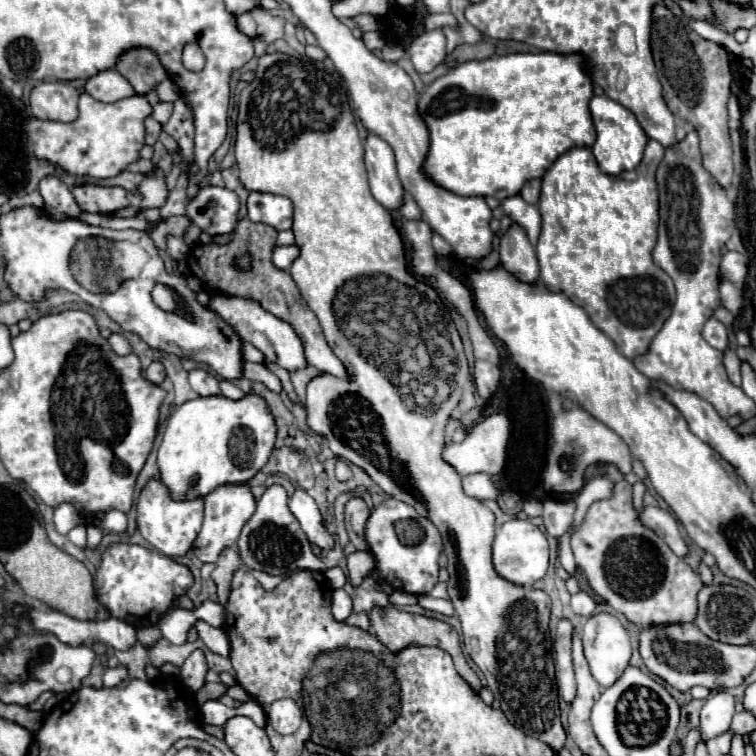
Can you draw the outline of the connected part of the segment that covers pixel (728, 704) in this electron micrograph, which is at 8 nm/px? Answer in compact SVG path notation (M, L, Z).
M725 690L713 692L701 708L701 726L699 726L701 740L707 742L727 732L733 714L735 714L735 698Z

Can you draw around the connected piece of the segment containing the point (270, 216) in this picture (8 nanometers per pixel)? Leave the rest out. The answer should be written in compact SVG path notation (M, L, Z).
M251 192L247 198L249 218L253 222L263 222L275 230L289 230L293 224L293 204L285 196Z

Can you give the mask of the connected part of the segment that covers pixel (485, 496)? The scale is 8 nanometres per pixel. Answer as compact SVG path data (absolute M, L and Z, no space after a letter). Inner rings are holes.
M471 474L463 478L463 490L477 500L495 500L497 488L489 474Z

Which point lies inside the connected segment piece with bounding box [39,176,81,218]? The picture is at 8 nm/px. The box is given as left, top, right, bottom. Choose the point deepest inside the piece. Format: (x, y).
(55, 193)

